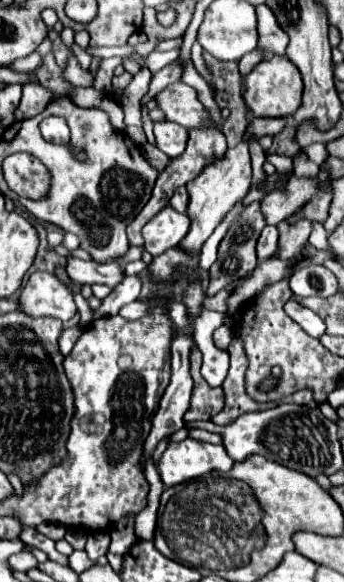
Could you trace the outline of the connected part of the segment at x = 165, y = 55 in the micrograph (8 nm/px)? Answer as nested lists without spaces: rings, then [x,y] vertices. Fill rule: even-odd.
[[[173,49],[167,52],[154,51],[145,59],[138,54],[130,55],[130,57],[140,64],[140,67],[147,66],[152,74],[162,69],[168,63],[176,60],[179,56],[179,49]]]

